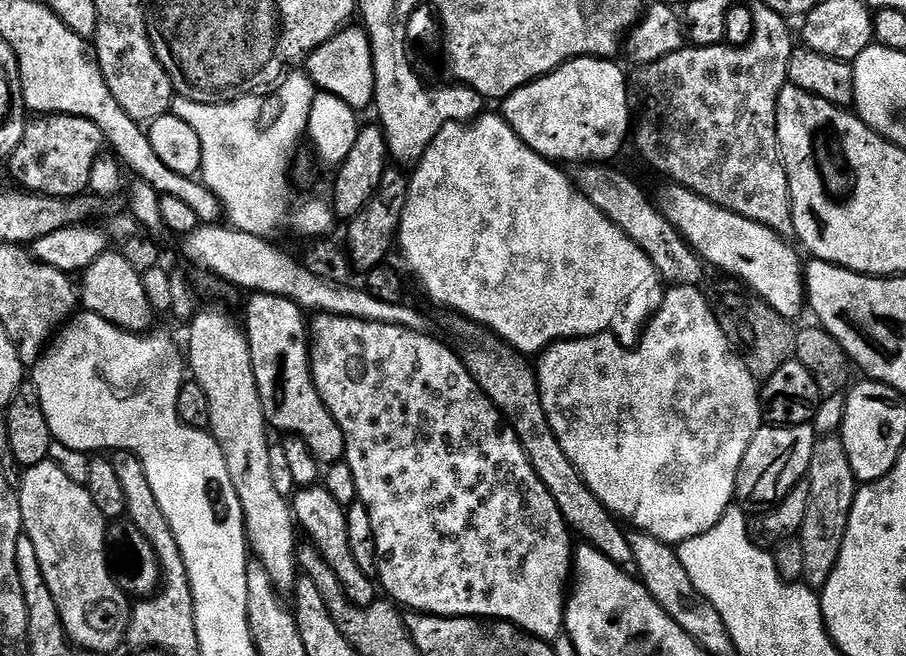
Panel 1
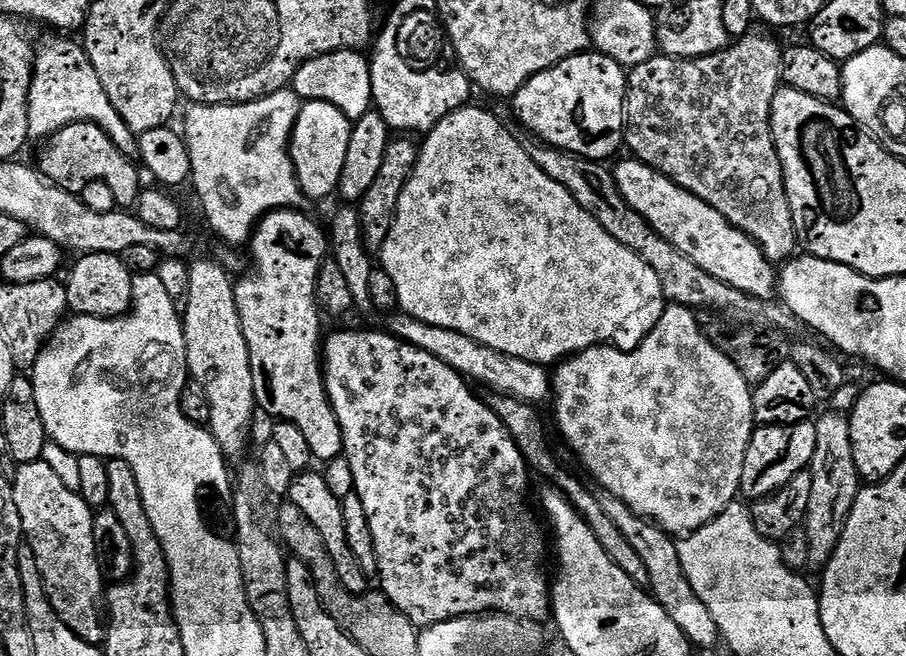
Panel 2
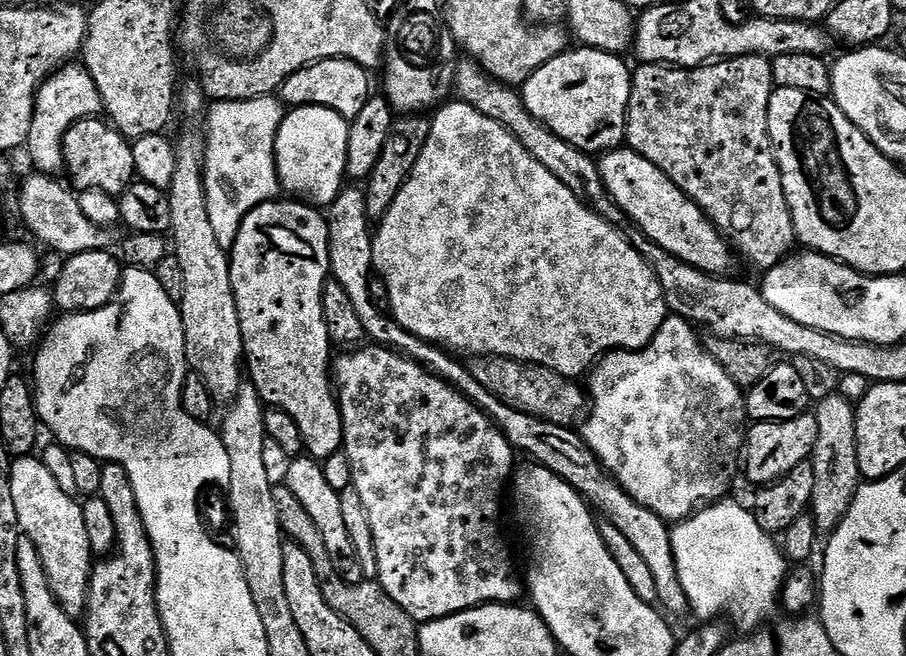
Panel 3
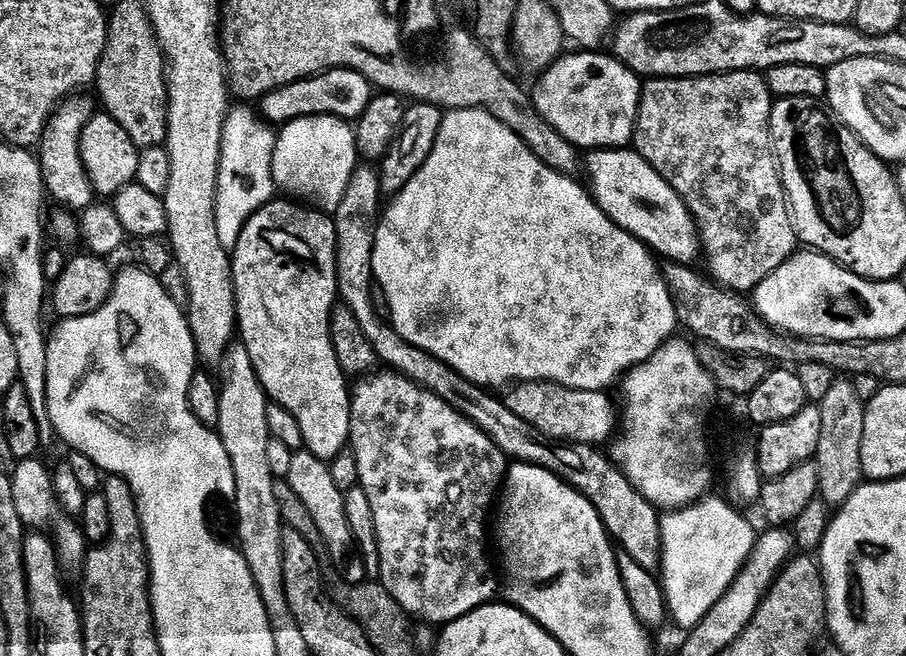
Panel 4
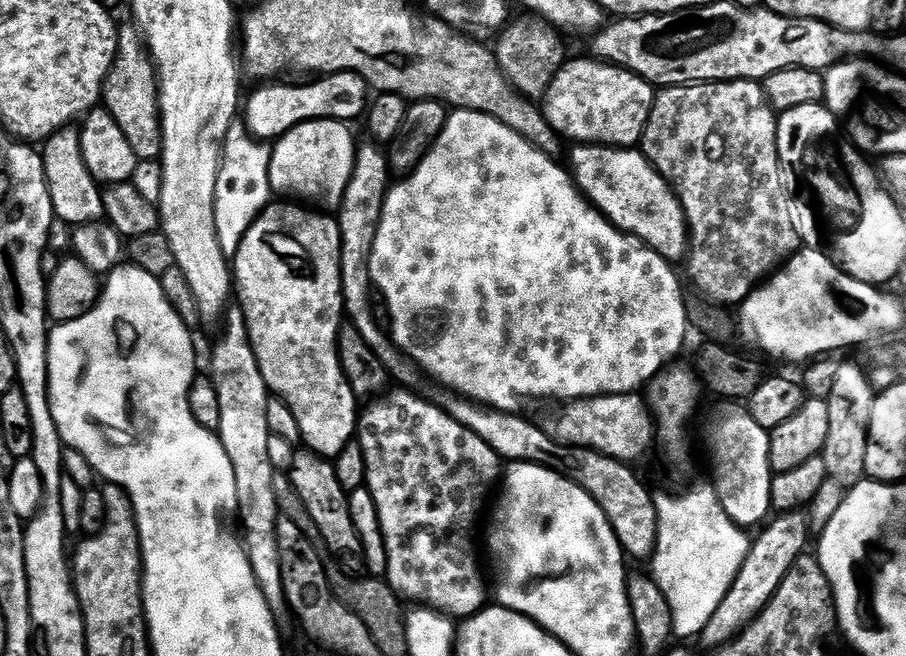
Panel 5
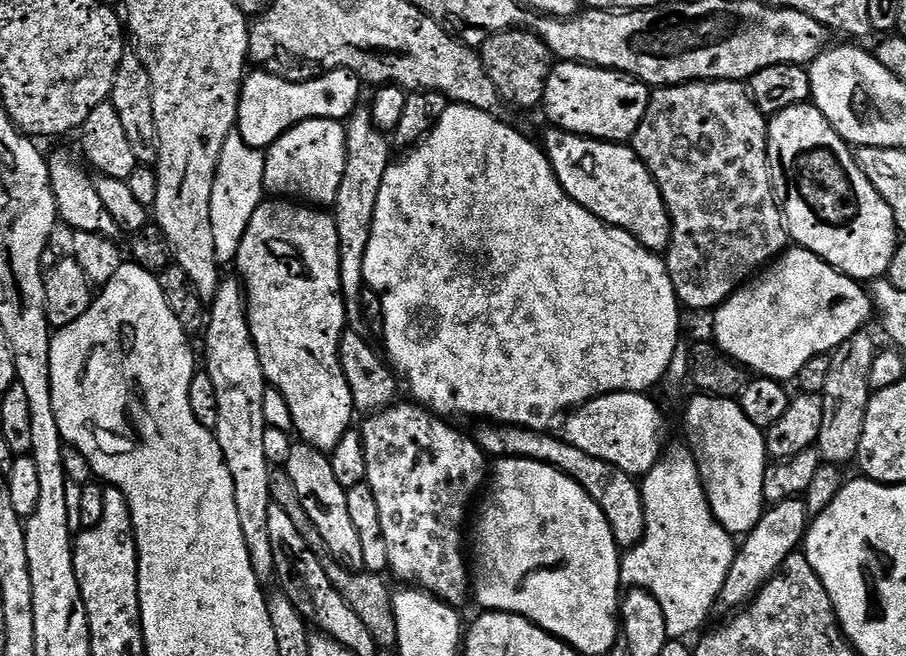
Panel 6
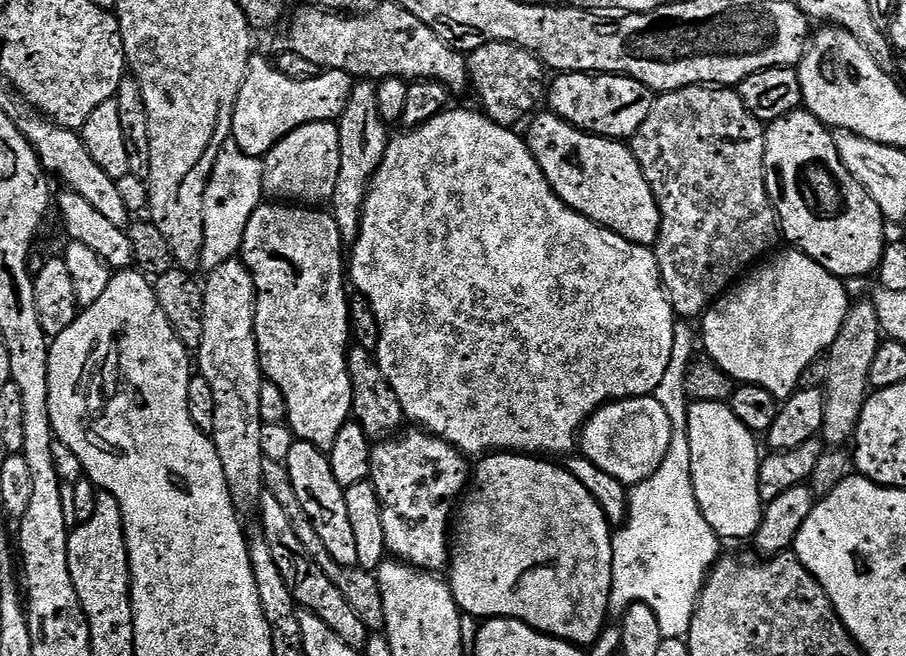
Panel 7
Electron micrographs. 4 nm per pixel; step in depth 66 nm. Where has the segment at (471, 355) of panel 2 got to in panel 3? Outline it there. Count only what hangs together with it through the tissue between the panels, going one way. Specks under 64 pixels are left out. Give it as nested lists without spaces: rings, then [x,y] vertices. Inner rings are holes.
[[[480,358],[475,364],[474,373],[478,382],[516,412],[524,412],[549,426],[572,426],[576,419],[579,421],[585,415],[585,393],[583,396],[576,385],[579,383],[567,376],[503,358]]]

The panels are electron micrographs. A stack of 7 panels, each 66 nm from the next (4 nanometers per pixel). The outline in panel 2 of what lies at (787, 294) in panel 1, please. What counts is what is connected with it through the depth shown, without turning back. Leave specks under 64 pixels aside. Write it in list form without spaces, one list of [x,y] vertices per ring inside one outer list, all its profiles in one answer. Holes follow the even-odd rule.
[[[635,158],[627,159],[614,168],[618,190],[622,190],[626,202],[630,202],[630,206],[634,206],[634,210],[638,210],[638,214],[642,214],[648,225],[662,238],[666,238],[670,246],[686,254],[694,266],[706,270],[706,274],[718,278],[718,282],[734,286],[734,290],[742,290],[746,295],[765,302],[777,295],[777,269],[756,241],[722,218],[714,206],[702,202],[702,198],[690,194],[649,164]]]

